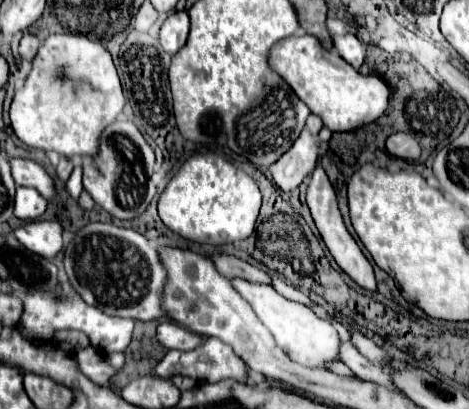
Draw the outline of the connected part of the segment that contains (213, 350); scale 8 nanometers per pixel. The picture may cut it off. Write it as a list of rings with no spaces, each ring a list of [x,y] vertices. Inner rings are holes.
[[[205,337],[203,343],[197,349],[191,351],[175,351],[171,349],[155,367],[155,375],[163,377],[163,379],[171,379],[173,375],[185,375],[191,377],[195,381],[207,381],[207,383],[215,383],[221,379],[237,379],[241,383],[245,381],[245,365],[243,361],[233,353],[231,345],[215,339],[215,337]]]

